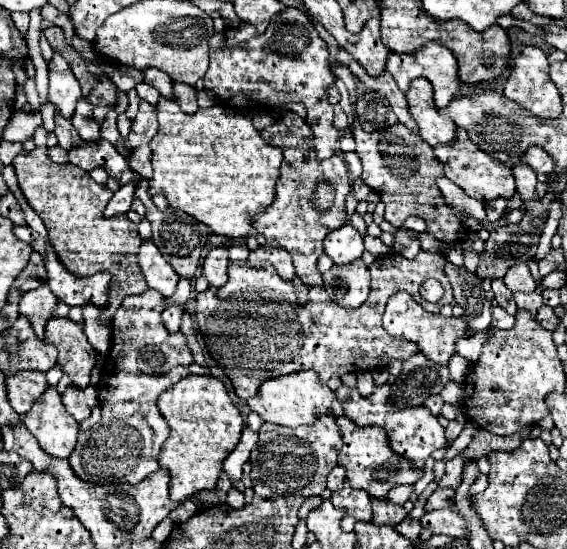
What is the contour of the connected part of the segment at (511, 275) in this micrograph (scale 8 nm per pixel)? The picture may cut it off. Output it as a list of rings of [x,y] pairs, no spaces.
[[[520,262],[516,266],[512,266],[506,276],[504,276],[504,284],[516,292],[516,290],[522,290],[522,292],[534,292],[536,284],[532,280],[532,274],[528,270],[528,264],[526,262]]]

